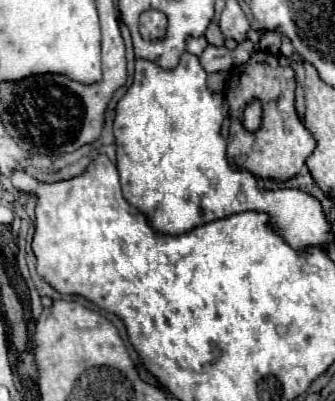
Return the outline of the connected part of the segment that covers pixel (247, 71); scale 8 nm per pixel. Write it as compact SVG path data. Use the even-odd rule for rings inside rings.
M256 52L246 64L238 66L232 70L230 74L230 82L228 88L224 92L226 102L230 106L230 136L228 136L228 158L232 162L232 166L238 170L246 170L256 178L272 178L272 180L290 180L294 176L300 174L302 166L306 164L306 158L314 152L316 148L316 140L312 138L312 134L304 128L304 124L300 122L296 108L294 108L294 72L290 66L280 66L278 58L268 54L268 52ZM252 100L260 100L262 104L262 126L256 132L250 132L244 128L242 118L244 118L244 108L252 102Z

